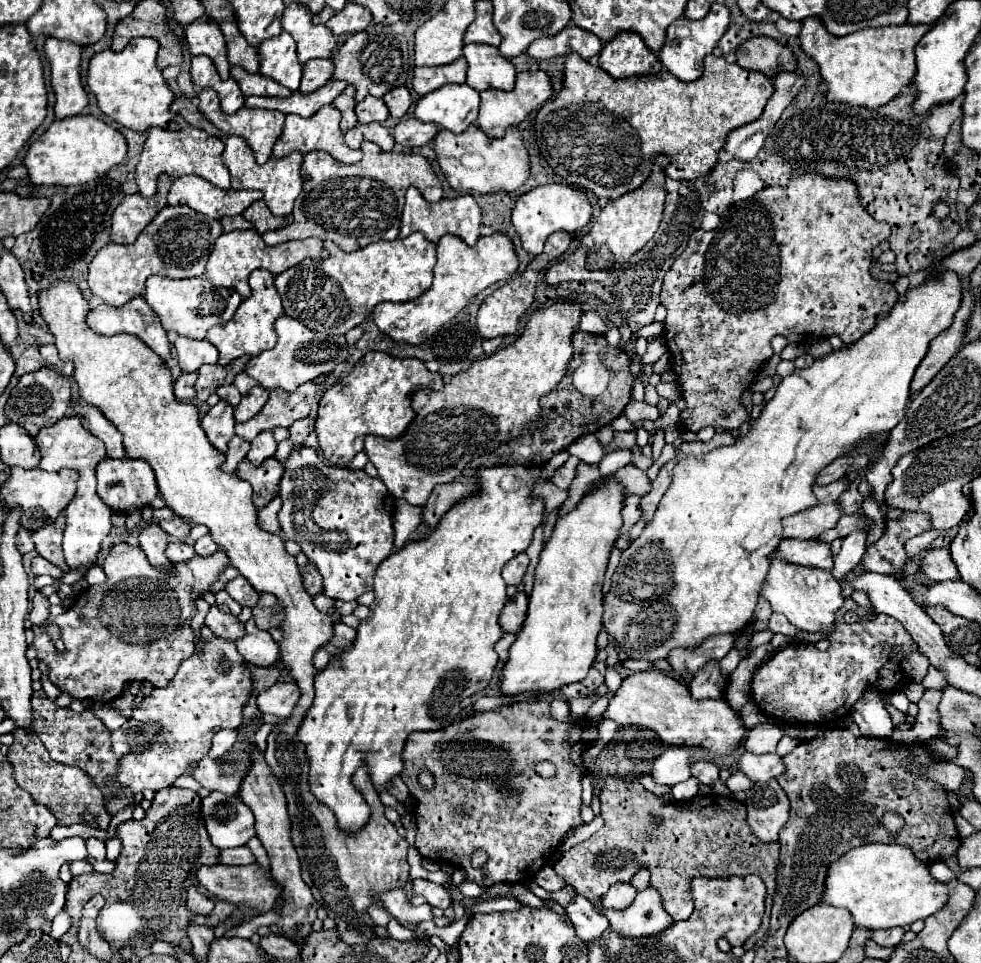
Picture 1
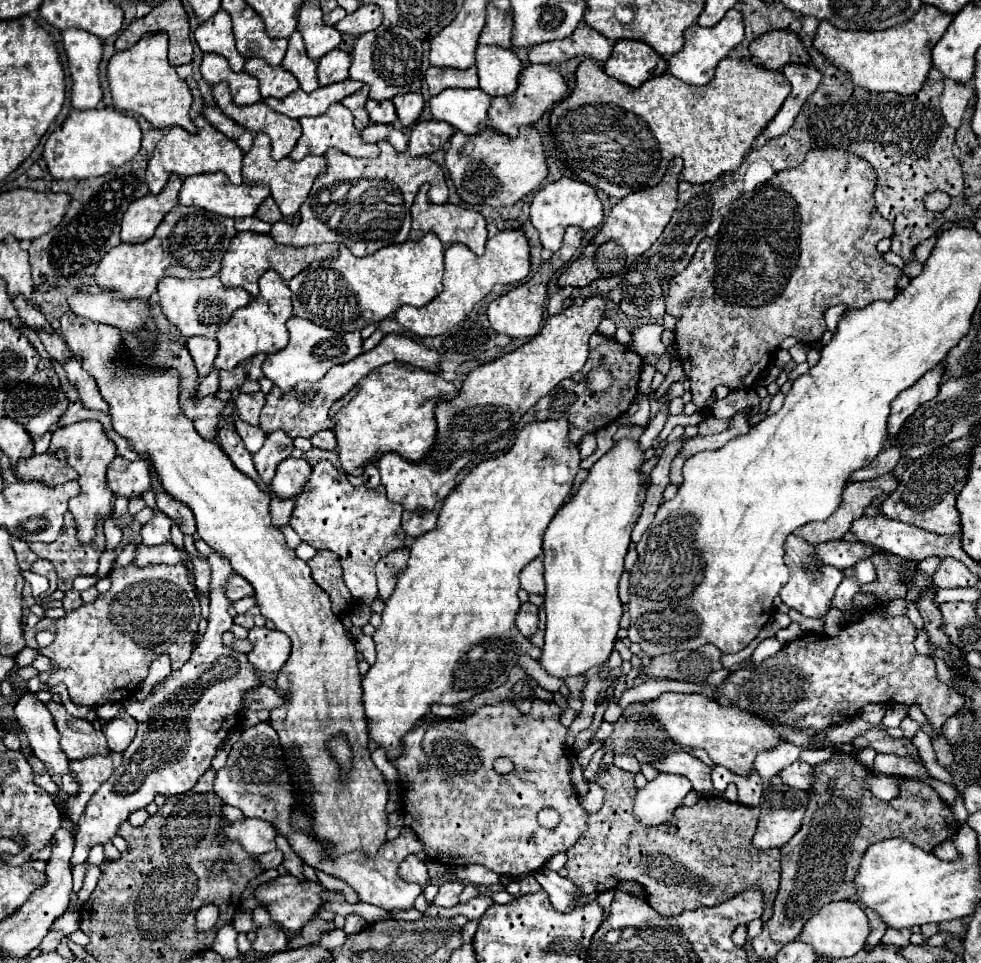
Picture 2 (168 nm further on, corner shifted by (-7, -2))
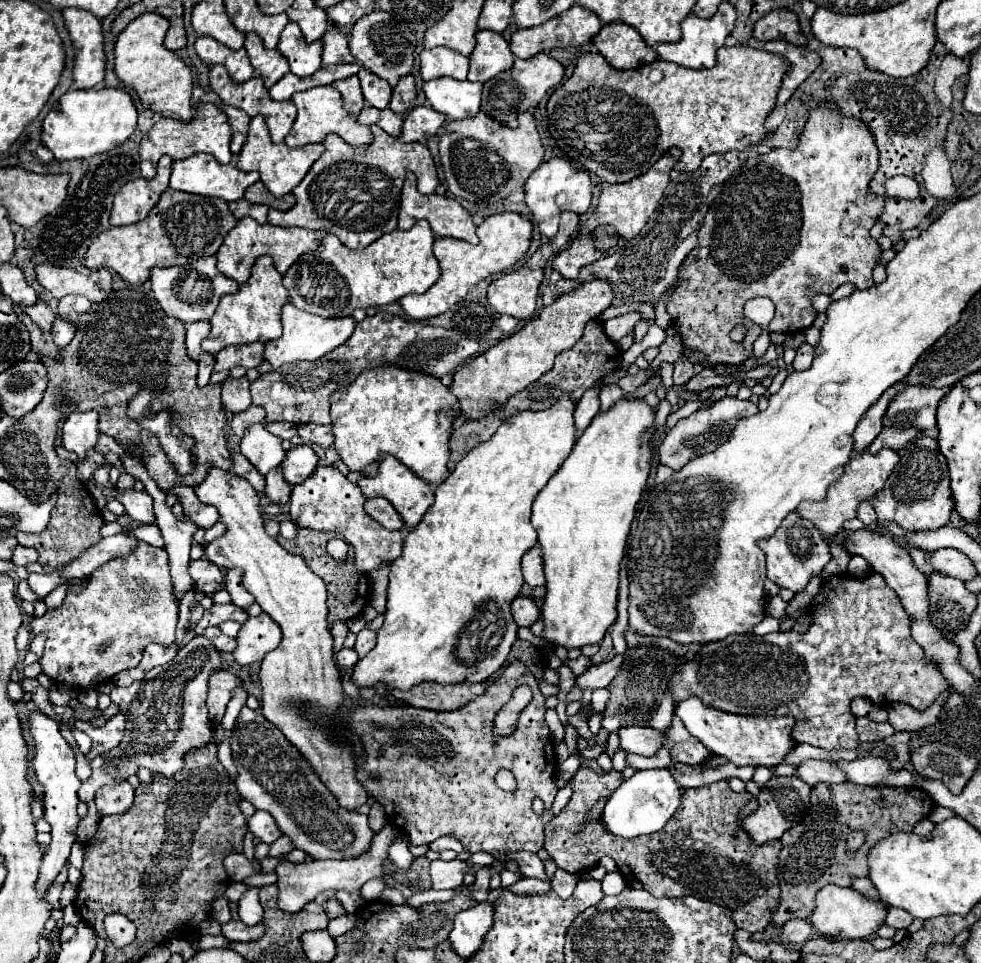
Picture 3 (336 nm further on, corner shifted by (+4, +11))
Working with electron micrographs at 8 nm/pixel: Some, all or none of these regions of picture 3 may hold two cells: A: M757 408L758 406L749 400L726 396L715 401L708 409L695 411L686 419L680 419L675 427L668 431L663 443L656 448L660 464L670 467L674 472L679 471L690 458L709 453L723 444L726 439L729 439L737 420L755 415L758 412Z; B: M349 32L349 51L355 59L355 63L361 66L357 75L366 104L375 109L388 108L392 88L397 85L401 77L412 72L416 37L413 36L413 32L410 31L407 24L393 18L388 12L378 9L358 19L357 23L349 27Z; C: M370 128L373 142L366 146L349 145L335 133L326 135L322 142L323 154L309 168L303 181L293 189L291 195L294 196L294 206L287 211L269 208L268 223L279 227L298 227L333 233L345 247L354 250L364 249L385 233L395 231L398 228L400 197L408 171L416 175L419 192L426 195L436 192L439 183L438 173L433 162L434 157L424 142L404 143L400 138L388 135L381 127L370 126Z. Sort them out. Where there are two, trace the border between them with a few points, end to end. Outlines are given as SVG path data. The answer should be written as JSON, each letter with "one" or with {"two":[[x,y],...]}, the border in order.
{"A":"one","B":{"two":[[361,68],[376,74],[392,87]]},"C":"one"}

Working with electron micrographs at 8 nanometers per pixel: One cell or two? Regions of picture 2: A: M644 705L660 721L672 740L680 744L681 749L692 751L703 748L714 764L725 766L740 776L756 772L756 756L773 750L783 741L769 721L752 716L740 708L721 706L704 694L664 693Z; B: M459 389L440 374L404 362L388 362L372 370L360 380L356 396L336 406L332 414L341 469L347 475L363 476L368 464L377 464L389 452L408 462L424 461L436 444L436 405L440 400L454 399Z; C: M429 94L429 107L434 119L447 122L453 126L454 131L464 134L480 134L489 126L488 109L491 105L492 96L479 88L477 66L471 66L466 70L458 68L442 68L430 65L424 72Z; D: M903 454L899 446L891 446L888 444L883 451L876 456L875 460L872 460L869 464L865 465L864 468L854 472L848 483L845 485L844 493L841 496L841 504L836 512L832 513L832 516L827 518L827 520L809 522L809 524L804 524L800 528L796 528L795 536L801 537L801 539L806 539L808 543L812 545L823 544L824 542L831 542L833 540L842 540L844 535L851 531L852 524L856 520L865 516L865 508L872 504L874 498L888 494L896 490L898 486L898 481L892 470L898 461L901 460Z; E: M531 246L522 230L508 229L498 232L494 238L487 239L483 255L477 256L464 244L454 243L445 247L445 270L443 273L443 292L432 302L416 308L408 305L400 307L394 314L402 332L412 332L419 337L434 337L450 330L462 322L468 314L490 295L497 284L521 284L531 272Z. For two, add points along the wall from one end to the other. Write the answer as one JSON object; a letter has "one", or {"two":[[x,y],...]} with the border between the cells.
{"A":"one","B":"one","C":{"two":[[478,88],[446,88],[432,96]]},"D":{"two":[[891,473],[889,472],[872,479],[850,480]]},"E":"one"}

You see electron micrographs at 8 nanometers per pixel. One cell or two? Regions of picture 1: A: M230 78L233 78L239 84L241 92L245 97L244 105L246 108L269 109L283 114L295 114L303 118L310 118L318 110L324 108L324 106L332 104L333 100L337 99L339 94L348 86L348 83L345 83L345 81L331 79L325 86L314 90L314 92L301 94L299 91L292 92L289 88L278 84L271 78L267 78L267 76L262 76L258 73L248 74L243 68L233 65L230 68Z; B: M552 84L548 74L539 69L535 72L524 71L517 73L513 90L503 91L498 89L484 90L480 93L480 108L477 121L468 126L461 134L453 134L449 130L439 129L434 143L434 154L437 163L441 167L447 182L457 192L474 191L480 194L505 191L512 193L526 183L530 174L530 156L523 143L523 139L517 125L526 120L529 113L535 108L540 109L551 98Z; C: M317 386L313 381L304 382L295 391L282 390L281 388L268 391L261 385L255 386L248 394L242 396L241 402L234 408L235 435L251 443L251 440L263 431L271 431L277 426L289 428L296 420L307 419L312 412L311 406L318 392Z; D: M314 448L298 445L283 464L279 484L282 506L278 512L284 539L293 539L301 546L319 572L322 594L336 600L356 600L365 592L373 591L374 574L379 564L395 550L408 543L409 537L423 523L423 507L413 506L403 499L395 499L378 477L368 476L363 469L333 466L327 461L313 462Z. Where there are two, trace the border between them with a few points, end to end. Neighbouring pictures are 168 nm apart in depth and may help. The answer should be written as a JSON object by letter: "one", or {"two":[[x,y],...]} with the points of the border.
{"A":{"two":[[292,92],[285,97],[269,95],[247,95],[245,97]]},"B":{"two":[[475,123],[490,137],[500,137],[510,126],[515,127]]},"C":{"two":[[269,391],[265,403],[257,413],[246,421],[236,423]]},"D":{"two":[[396,499],[391,519],[393,547],[395,549]]}}

